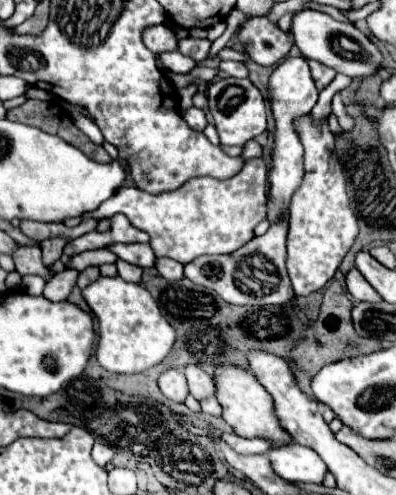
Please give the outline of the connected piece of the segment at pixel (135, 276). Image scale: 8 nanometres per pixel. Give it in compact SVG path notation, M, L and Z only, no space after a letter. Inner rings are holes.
M118 260L116 266L118 266L118 276L120 276L120 278L124 278L126 282L140 282L142 268L138 268L138 266L134 266L134 264L126 264L124 260Z

